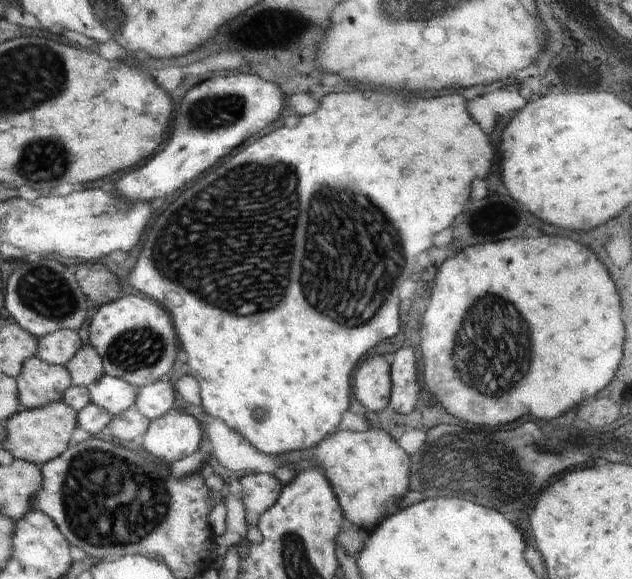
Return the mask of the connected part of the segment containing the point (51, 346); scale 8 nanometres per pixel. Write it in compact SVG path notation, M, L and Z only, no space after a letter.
M59 330L38 340L36 356L51 365L66 365L82 346L79 334L71 330Z

